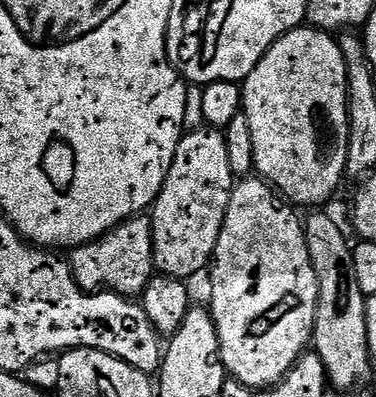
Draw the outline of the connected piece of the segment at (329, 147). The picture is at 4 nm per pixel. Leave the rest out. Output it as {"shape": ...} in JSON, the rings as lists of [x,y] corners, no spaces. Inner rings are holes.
{"shape":[[[303,26],[293,28],[286,36],[282,36],[271,46],[264,54],[264,58],[260,58],[260,62],[252,70],[252,74],[248,74],[244,83],[241,85],[242,90],[242,106],[241,115],[246,116],[246,128],[250,131],[250,144],[248,140],[248,148],[254,151],[254,164],[259,168],[261,175],[266,178],[273,172],[299,172],[306,179],[306,184],[314,192],[334,192],[338,188],[338,183],[344,180],[346,170],[346,148],[350,145],[350,114],[348,111],[348,81],[346,78],[346,61],[344,59],[343,49],[338,48],[338,44],[334,41],[335,37],[321,31],[313,26]]]}

